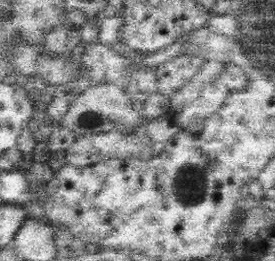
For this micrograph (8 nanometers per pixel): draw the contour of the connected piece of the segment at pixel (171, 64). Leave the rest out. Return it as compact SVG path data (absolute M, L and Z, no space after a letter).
M177 54L154 68L155 91L170 98L197 71L203 60L197 56Z

